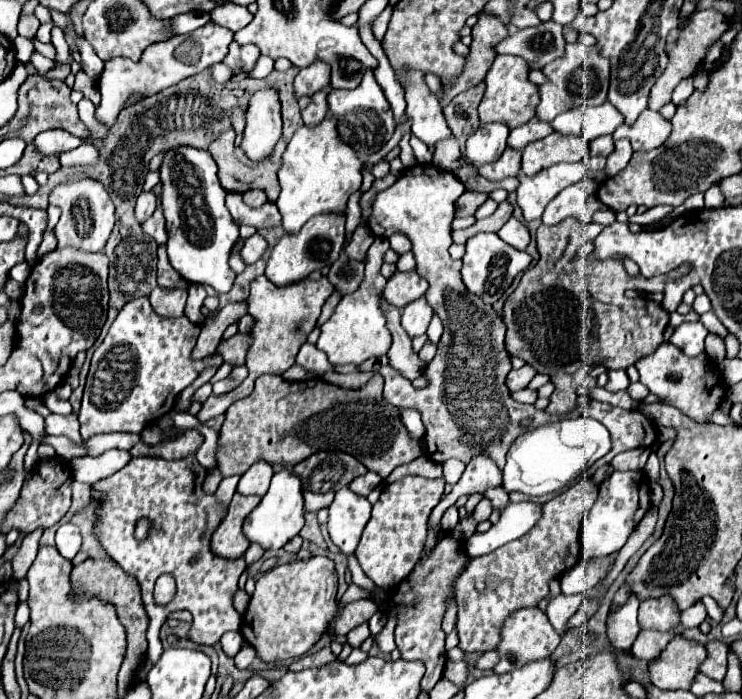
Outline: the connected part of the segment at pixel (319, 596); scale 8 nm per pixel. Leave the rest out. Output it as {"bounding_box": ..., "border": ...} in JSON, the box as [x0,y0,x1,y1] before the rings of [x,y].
{"bounding_box":[241,556,378,662],"border":[[[311,556],[307,560],[295,560],[275,566],[257,580],[253,598],[243,616],[249,628],[241,628],[241,634],[257,650],[257,656],[261,660],[277,662],[305,654],[319,640],[319,636],[327,632],[335,616],[335,634],[345,636],[355,626],[369,622],[369,618],[378,611],[372,599],[361,599],[347,604],[345,608],[339,608],[335,596],[337,572],[335,562],[327,556]]]}

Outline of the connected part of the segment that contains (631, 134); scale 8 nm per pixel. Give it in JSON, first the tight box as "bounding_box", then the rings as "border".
{"bounding_box":[613,108,671,150],"border":[[[647,108],[633,126],[617,128],[613,132],[613,140],[627,138],[633,150],[655,150],[663,146],[669,134],[671,134],[671,122],[665,120],[659,112]]]}

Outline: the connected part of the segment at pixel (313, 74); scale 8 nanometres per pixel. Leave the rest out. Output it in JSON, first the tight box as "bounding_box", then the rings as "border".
{"bounding_box":[293,62,331,98],"border":[[[313,62],[307,68],[301,68],[297,74],[293,86],[295,86],[295,98],[313,96],[315,92],[327,88],[331,82],[331,68],[325,62]]]}

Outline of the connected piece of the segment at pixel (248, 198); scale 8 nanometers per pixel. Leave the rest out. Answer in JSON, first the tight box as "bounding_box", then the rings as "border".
{"bounding_box":[243,190,267,208],"border":[[[247,190],[243,194],[243,202],[247,206],[251,206],[251,208],[259,208],[259,206],[263,206],[267,202],[267,196],[261,190]]]}

